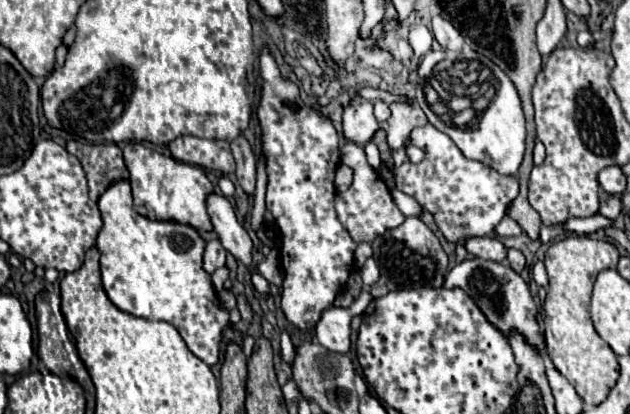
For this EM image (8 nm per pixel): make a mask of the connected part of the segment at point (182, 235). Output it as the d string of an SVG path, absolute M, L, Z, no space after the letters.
M116 181L98 199L104 227L96 247L100 251L102 287L124 313L150 321L168 321L178 329L188 349L214 365L220 355L220 333L228 325L228 311L216 299L210 275L202 269L204 239L190 225L152 221L132 209L128 181Z

